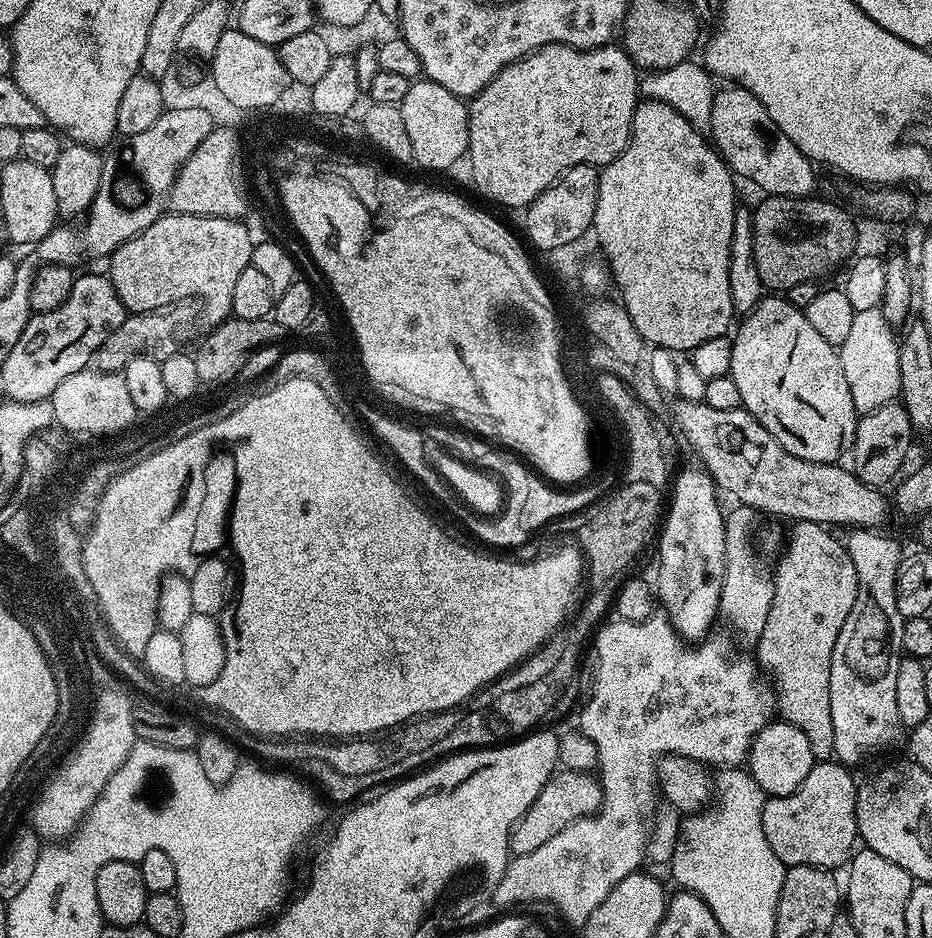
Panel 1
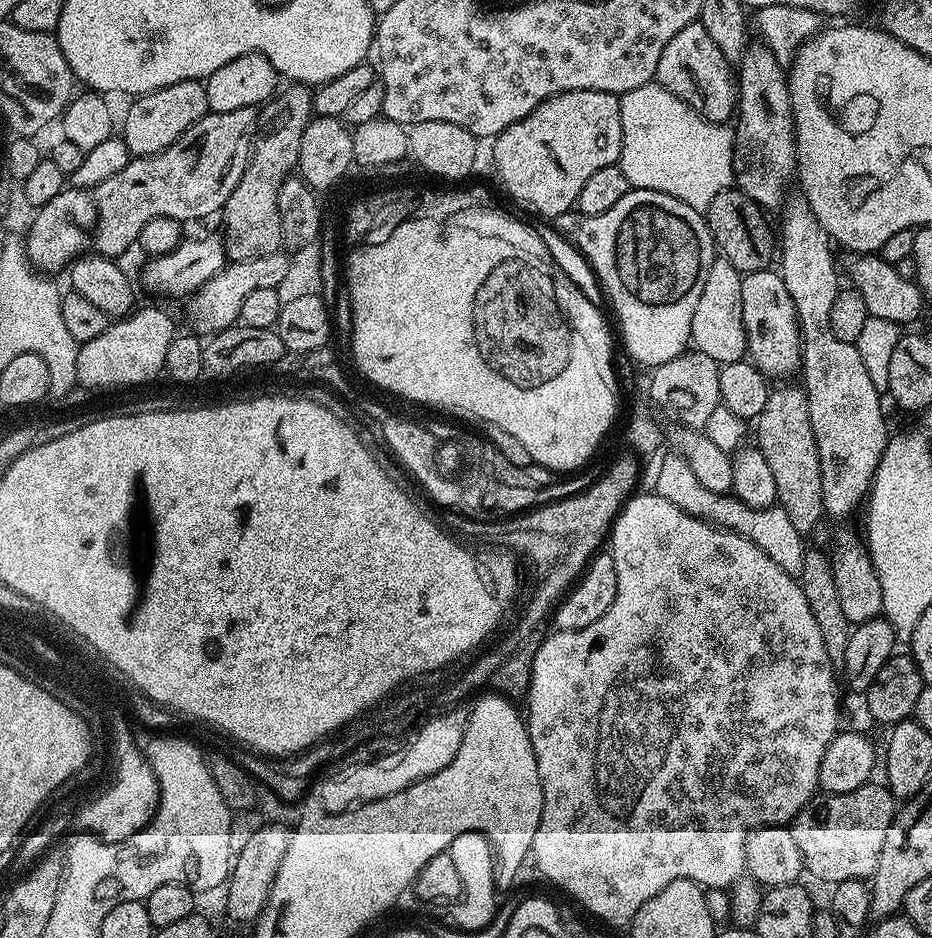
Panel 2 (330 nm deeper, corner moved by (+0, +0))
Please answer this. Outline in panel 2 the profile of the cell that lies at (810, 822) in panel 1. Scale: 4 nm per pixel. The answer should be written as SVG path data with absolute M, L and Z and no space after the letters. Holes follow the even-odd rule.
M869 782L858 790L837 796L821 795L815 802L809 802L796 815L795 820L791 821L794 842L798 842L798 850L802 850L804 867L809 877L817 876L818 879L825 880L828 886L835 886L847 880L867 881L872 877L878 866L878 854L882 850L882 842L886 839L886 830L890 830L890 822L898 811L896 797L883 783L876 783Z

